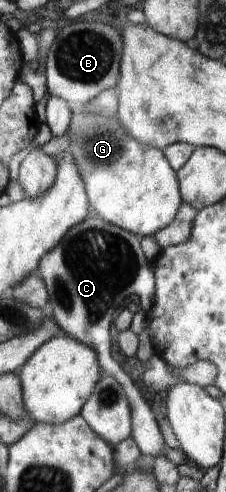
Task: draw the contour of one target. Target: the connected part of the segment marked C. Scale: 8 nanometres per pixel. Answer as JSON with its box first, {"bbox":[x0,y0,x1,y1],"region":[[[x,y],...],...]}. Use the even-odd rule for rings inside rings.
{"bbox":[37,215,185,466],"region":[[[97,215],[94,218],[88,217],[78,226],[72,227],[55,250],[44,255],[37,273],[41,275],[50,293],[52,318],[60,332],[94,349],[100,359],[102,372],[106,371],[108,375],[115,377],[124,387],[132,406],[132,439],[142,455],[152,460],[160,455],[166,456],[166,459],[177,466],[185,463],[181,449],[170,448],[164,442],[152,409],[140,394],[138,386],[110,355],[112,315],[124,303],[124,299],[138,295],[140,307],[146,313],[155,303],[153,268],[142,252],[140,238],[131,231],[109,224]]]}

